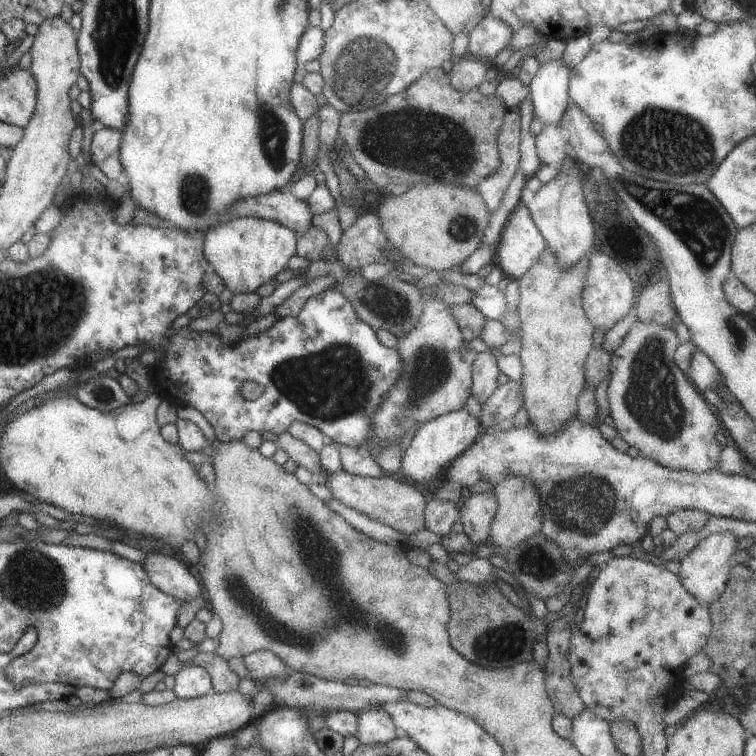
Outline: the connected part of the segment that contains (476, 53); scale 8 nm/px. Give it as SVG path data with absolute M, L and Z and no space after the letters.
M486 15L469 32L469 44L466 54L480 59L494 60L496 55L507 48L513 30L503 20Z

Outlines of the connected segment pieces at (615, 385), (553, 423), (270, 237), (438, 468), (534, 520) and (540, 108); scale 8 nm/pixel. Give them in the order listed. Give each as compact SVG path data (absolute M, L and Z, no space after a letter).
M636 319L624 335L620 346L611 352L609 362L608 404L610 416L617 435L636 447L640 457L652 459L666 468L703 473L717 469L718 459L724 443L717 439L720 420L714 407L702 395L697 386L674 362L674 351L680 346L680 339L672 326L660 326L655 322Z
M546 247L541 254L541 257L536 260L535 265L532 265L530 270L527 270L520 278L519 281L519 301L517 304L517 311L520 319L520 336L521 336L521 349L519 352L519 357L523 366L523 375L521 378L522 390L523 390L523 406L526 408L528 413L529 423L535 427L535 429L541 435L550 435L557 433L564 423L567 423L571 418L574 418L577 414L577 400L579 394L585 384L585 362L588 354L593 349L592 345L592 334L594 334L595 328L592 326L591 320L587 317L584 312L581 303L581 294L585 285L585 278L587 277L588 270L588 257L589 254L584 256L581 261L578 261L575 265L572 265L569 269L562 270L559 267L556 255L551 253L551 250Z
M236 217L233 219L228 219L226 222L223 220L215 225L212 225L205 233L205 241L203 242L203 253L205 259L210 264L210 269L214 270L216 274L220 275L220 278L225 282L225 285L232 291L232 293L249 293L250 291L255 291L260 285L267 283L270 280L274 280L276 274L281 270L286 268L288 260L291 256L294 256L297 251L297 234L290 230L287 226L277 223L275 220L263 219L258 217Z
M464 406L433 418L415 432L408 448L404 450L404 456L401 456L402 465L399 472L413 479L415 484L418 482L427 484L434 477L442 476L451 462L456 460L467 448L470 448L482 433L480 421L468 413Z
M504 477L493 485L497 498L497 511L489 528L488 542L506 551L535 535L543 525L543 512L536 485L522 477Z
M562 58L557 60L546 60L542 63L529 84L530 102L532 102L533 118L539 120L544 127L556 125L568 108L570 97L568 94L569 76L572 69L569 69Z

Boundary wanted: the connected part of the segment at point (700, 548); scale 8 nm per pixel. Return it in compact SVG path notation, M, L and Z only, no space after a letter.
M729 531L722 533L712 533L707 538L702 539L697 546L680 562L678 578L682 586L700 602L707 605L712 604L722 596L726 582L728 582L729 572L733 566L732 554L737 550L738 538Z

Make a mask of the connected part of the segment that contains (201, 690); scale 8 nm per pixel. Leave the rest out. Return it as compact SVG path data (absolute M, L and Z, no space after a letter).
M198 665L181 668L175 675L172 690L180 699L195 699L213 690L210 675Z

